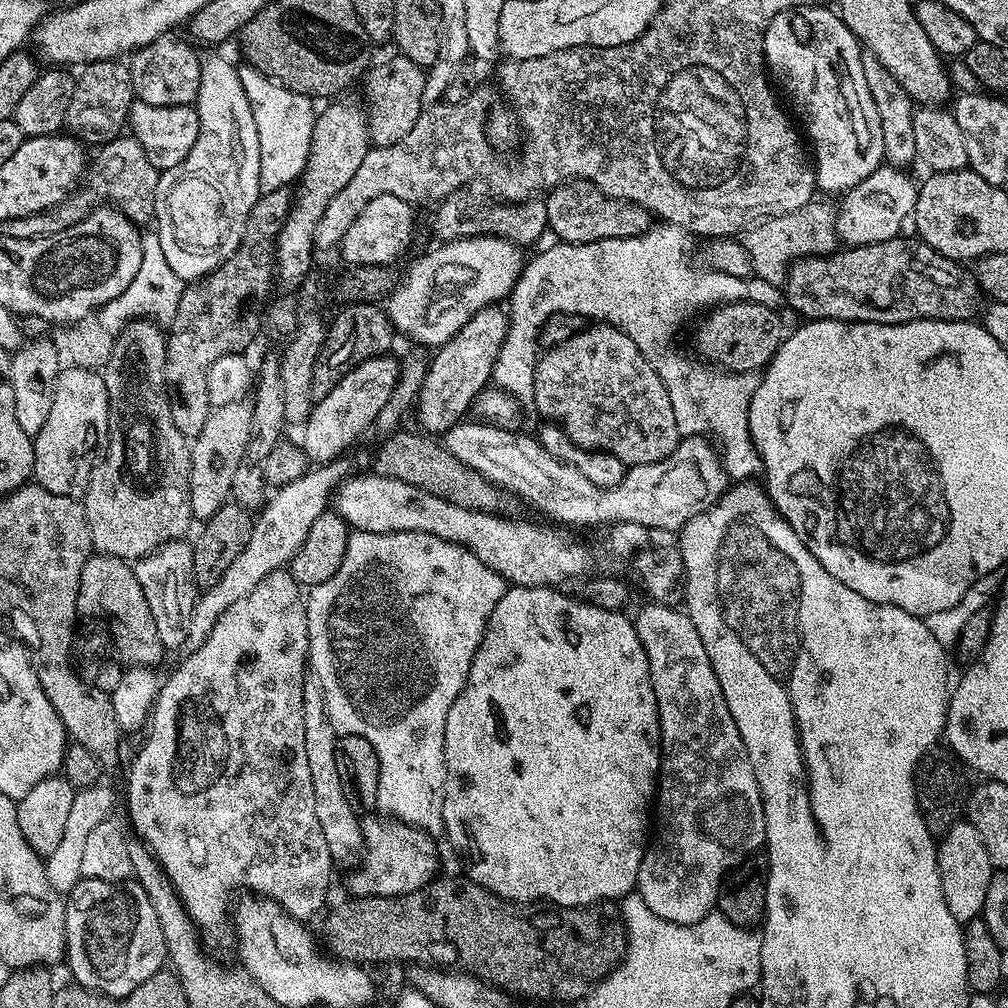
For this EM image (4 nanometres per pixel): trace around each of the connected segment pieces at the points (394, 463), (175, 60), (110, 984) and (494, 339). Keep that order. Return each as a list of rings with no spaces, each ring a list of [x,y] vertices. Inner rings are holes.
[[[397,430],[385,435],[384,441],[377,446],[371,468],[375,475],[410,482],[410,486],[418,486],[418,490],[426,490],[426,494],[434,494],[434,498],[446,498],[446,502],[454,502],[454,506],[462,506],[466,510],[504,514],[514,504],[509,493],[497,484],[491,484],[482,474],[470,470],[470,466],[458,462],[458,458],[450,455],[437,441],[436,444],[432,441],[435,439],[419,431],[404,431]]]
[[[165,34],[131,53],[132,90],[136,100],[150,106],[195,105],[201,57],[196,56],[195,50],[191,48],[193,45],[187,39],[184,40],[179,40],[176,34]]]
[[[81,879],[72,891],[67,893],[64,901],[66,910],[66,965],[72,971],[72,980],[83,988],[101,992],[104,996],[128,996],[146,978],[165,967],[168,947],[162,938],[162,926],[158,926],[158,914],[154,914],[154,906],[137,884],[135,879],[108,882],[106,880]]]
[[[503,307],[483,308],[478,310],[478,314],[474,314],[474,318],[470,318],[470,322],[466,322],[466,326],[462,326],[462,330],[458,330],[458,334],[454,334],[454,338],[450,338],[435,349],[433,356],[436,357],[430,362],[427,361],[424,381],[420,387],[420,395],[418,397],[421,424],[419,427],[425,433],[436,434],[432,432],[437,432],[437,434],[443,434],[467,417],[464,415],[470,412],[470,409],[475,405],[476,397],[489,387],[492,371],[494,370],[494,362],[502,350],[504,340],[508,334],[508,328],[508,314]]]

